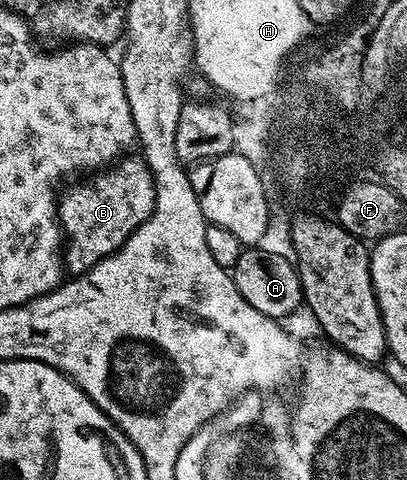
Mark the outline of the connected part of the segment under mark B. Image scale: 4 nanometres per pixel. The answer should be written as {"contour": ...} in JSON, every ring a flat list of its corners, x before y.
{"contour":[[132,158,113,163,59,196,58,218,64,242,62,258,73,276,84,274,107,255,113,255,150,217,156,200,152,174,143,158]]}

